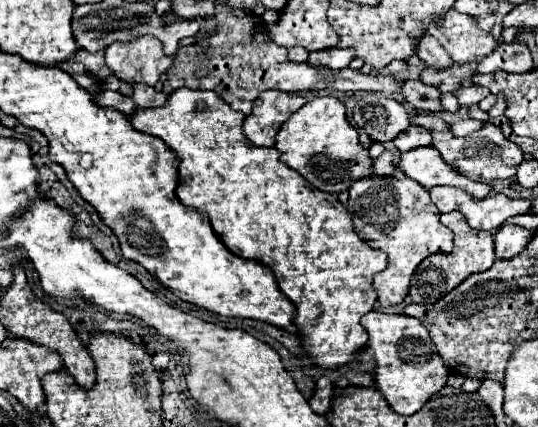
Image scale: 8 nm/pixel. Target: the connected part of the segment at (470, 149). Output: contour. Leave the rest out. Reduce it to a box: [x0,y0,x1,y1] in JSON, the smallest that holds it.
[411,115,522,182]

